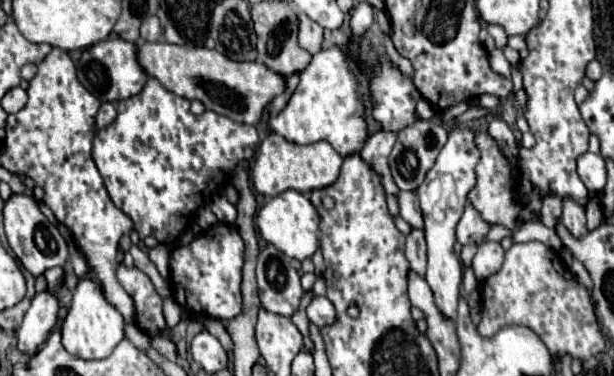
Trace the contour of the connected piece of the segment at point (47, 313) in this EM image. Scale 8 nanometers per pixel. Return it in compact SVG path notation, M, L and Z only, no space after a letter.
M42 291L32 299L30 309L24 315L22 327L16 331L18 349L22 353L36 353L36 349L44 343L48 333L54 329L58 321L60 303L54 295Z

